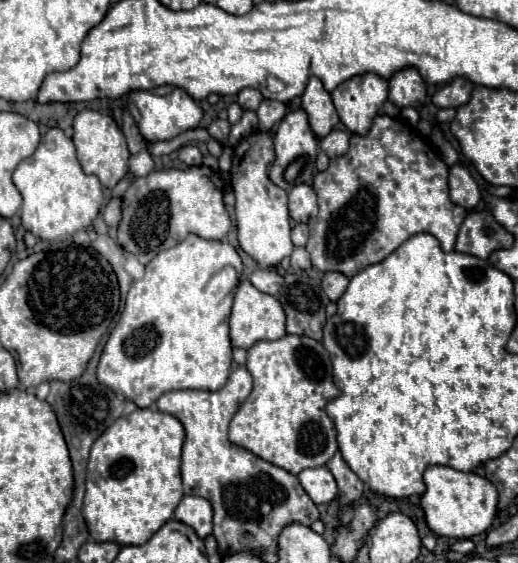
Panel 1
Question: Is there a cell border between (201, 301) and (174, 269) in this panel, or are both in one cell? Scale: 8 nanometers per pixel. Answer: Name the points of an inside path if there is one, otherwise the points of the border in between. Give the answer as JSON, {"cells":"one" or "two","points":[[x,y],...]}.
{"cells":"one","points":[[191,285]]}

